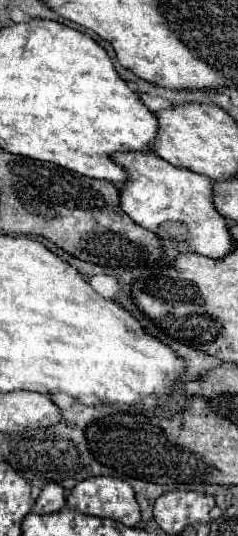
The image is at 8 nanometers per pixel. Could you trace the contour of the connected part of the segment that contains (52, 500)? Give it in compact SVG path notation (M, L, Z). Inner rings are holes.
M48 483L48 485L42 487L32 511L40 513L40 515L46 515L46 513L56 513L56 511L64 509L64 505L66 505L64 489L56 483Z

